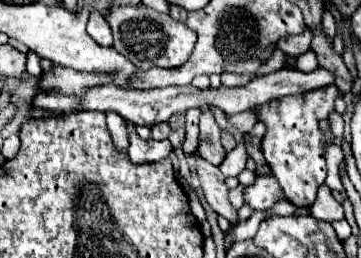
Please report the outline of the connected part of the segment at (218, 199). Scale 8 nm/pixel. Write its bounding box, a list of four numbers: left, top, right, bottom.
[197,157,237,221]

